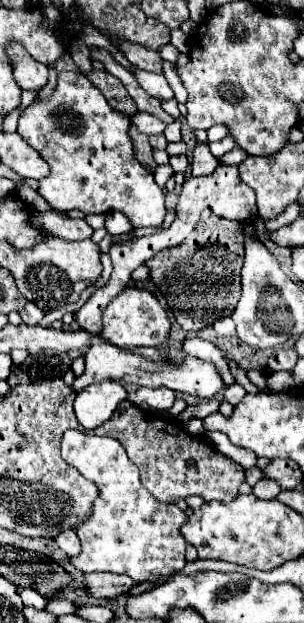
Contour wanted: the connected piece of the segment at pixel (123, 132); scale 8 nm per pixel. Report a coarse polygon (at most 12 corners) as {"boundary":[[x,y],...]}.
{"boundary":[[62,71],[16,131],[50,165],[54,211],[166,215],[130,117]]}

